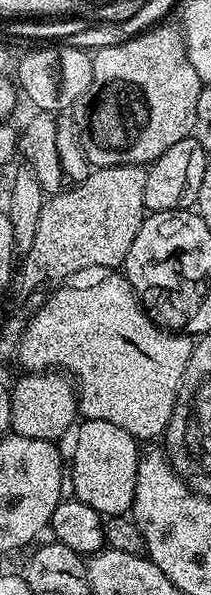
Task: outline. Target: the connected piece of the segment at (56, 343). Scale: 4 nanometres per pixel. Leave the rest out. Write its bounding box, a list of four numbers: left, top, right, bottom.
[17,275,193,442]

